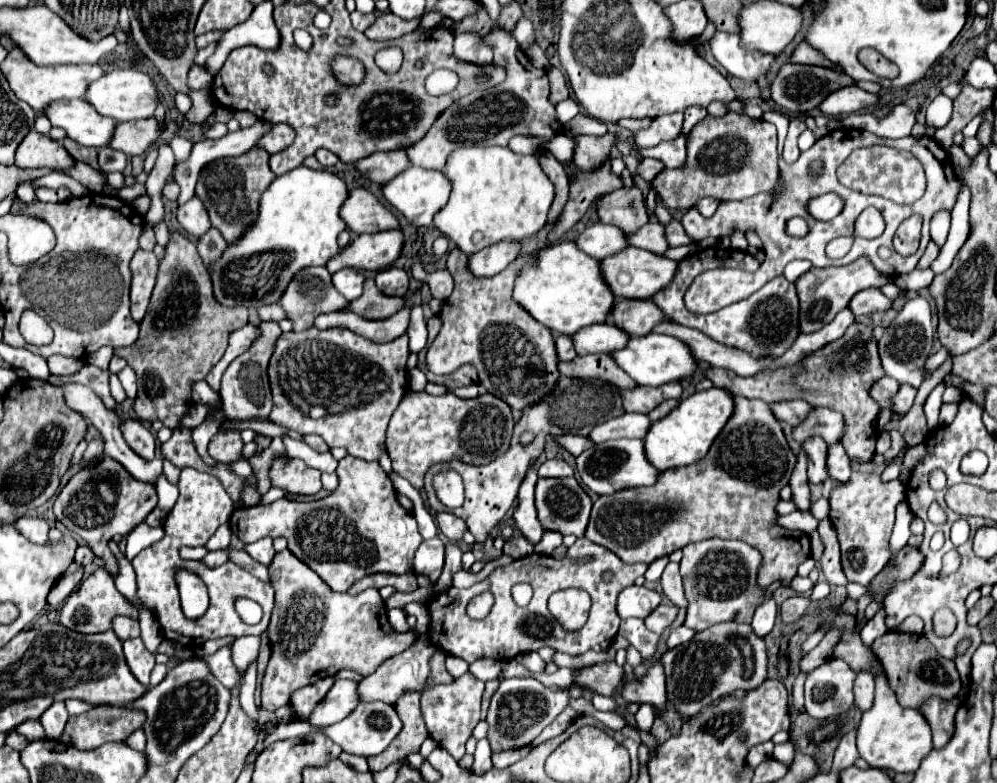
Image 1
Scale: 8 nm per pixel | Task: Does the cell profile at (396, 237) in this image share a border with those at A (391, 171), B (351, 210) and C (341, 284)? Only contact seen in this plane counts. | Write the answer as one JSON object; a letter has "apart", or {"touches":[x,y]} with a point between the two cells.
{"A":"apart","B":{"touches":[378,231]},"C":{"touches":[347,267]}}

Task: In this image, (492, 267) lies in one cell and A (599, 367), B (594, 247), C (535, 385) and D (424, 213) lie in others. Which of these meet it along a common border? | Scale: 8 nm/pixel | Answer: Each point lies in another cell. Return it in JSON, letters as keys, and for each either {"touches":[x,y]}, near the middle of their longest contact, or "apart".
{"A":"apart","B":"apart","C":{"touches":[486,276]},"D":"apart"}

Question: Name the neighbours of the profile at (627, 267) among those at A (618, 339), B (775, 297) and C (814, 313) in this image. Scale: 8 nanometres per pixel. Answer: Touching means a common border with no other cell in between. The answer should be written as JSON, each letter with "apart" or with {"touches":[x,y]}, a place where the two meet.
{"A":"apart","B":{"touches":[668,284]},"C":"apart"}

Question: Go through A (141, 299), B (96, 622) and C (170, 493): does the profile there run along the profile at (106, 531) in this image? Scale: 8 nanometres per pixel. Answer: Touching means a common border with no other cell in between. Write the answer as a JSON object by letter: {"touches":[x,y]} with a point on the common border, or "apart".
{"A":"apart","B":{"touches":[108,571]},"C":{"touches":[157,496]}}

